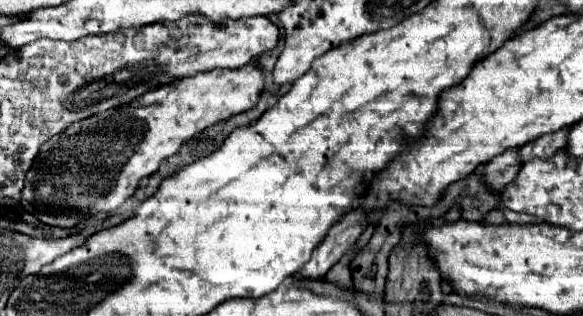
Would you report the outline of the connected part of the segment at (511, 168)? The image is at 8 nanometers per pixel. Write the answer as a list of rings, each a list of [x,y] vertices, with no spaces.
[[[509,149],[497,155],[491,163],[487,163],[483,171],[483,179],[487,179],[487,187],[491,187],[491,191],[501,193],[515,179],[519,169],[521,169],[521,163],[517,157],[517,149]]]

